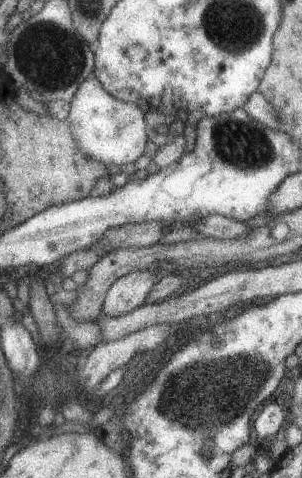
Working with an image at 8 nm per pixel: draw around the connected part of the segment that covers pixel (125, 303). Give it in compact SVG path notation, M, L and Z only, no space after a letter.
M134 271L115 280L104 296L102 311L108 317L118 317L141 306L155 282L154 272Z

